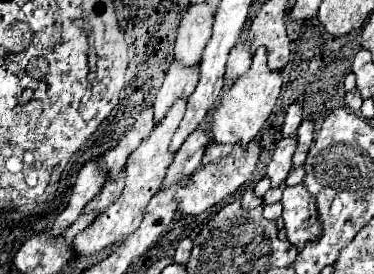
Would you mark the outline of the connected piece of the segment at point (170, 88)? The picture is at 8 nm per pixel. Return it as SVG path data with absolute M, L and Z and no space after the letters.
M172 61L164 83L156 95L154 101L154 121L160 121L160 117L164 117L164 113L168 113L168 109L172 107L172 101L176 97L190 97L196 89L200 81L200 69L198 65L194 67L186 67L180 61Z

